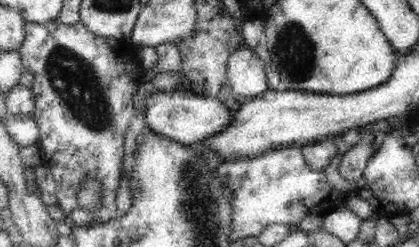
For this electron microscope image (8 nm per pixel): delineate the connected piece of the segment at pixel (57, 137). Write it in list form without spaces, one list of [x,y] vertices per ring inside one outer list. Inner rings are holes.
[[[57,20],[45,23],[26,22],[23,33],[25,39],[19,49],[22,64],[35,76],[32,91],[37,102],[32,117],[39,129],[37,146],[43,157],[47,157],[46,167],[54,175],[59,206],[65,215],[73,218],[77,227],[85,227],[87,223],[96,220],[104,226],[107,221],[119,217],[115,197],[119,184],[126,179],[123,168],[125,132],[131,125],[135,112],[132,98],[142,83],[146,70],[139,65],[135,45],[131,41],[100,38],[91,33],[81,20],[74,24],[64,24]],[[87,175],[102,185],[102,198],[97,211],[84,211],[77,204],[79,185]]]

